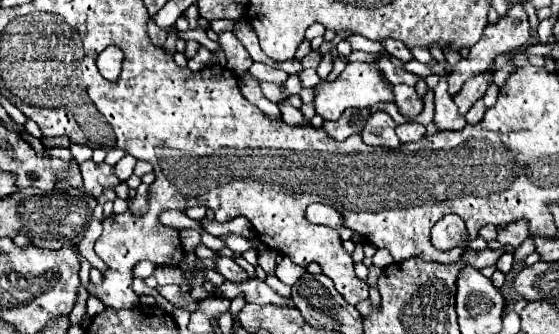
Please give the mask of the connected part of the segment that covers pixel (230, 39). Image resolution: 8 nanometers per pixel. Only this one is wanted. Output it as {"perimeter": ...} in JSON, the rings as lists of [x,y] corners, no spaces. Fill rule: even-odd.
{"perimeter":[[[222,32],[220,38],[218,38],[218,44],[220,44],[220,48],[226,54],[226,60],[228,60],[226,66],[232,72],[236,72],[238,76],[244,76],[246,70],[254,64],[254,60],[246,52],[246,48],[238,42],[238,38],[232,32]]]}

